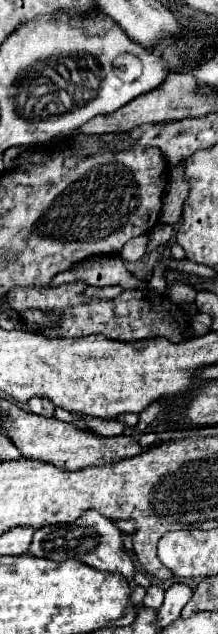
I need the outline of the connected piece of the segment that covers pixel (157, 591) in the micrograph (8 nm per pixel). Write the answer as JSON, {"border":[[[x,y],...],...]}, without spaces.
{"border":[[[151,585],[151,587],[147,589],[147,595],[145,595],[145,599],[143,599],[143,605],[157,609],[161,603],[163,603],[163,589],[161,589],[159,585]]]}

